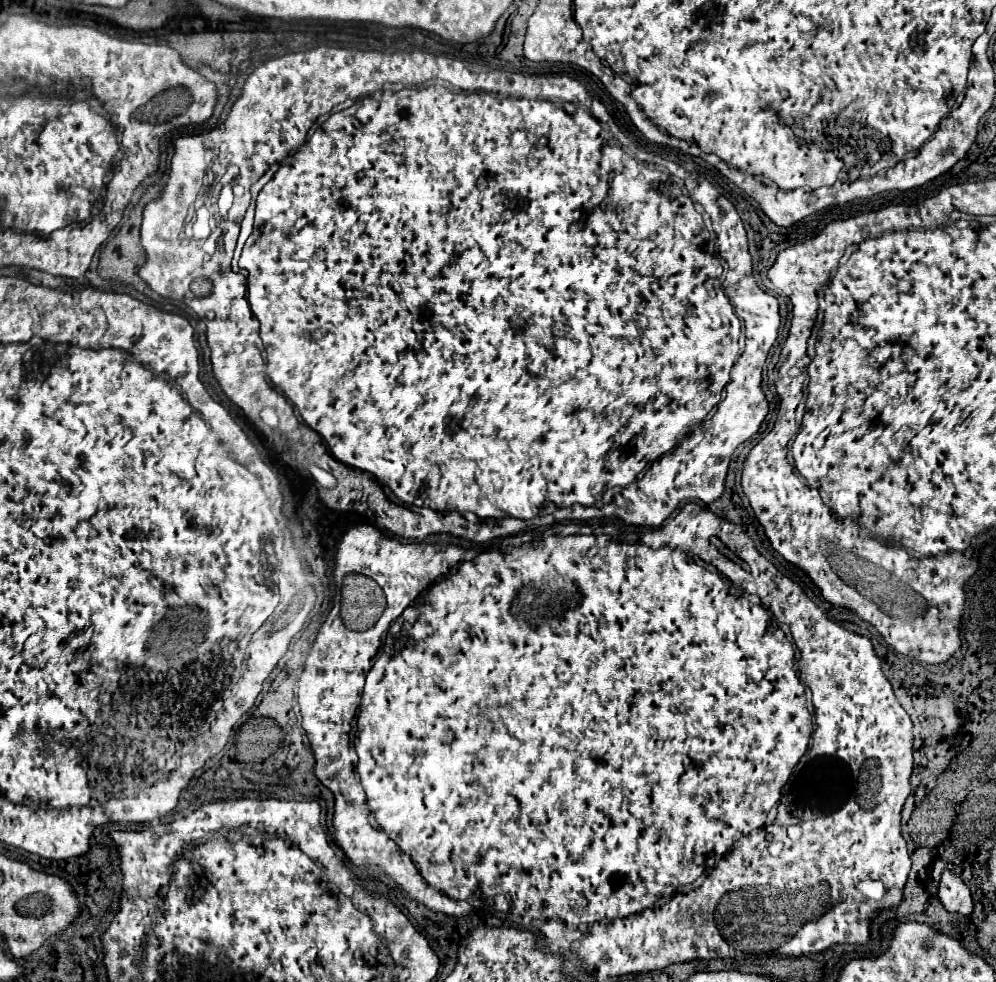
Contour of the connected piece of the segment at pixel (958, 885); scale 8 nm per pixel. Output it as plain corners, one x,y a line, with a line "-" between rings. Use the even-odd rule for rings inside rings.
944,871
938,887
938,897
946,911
950,913
960,913
960,915
970,915
972,913
972,895
970,889
964,885
964,881
952,873

